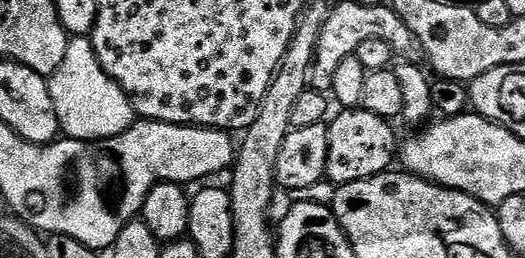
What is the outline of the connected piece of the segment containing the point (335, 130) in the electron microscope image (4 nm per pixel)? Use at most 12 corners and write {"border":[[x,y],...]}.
{"border":[[362,107],[329,121],[326,180],[375,177],[397,157],[395,129]]}

